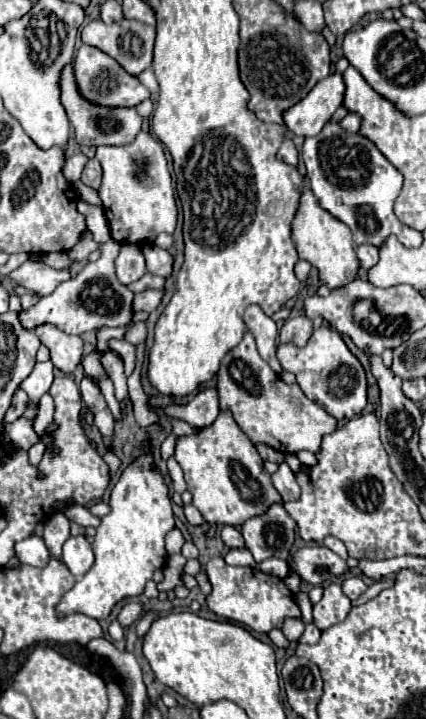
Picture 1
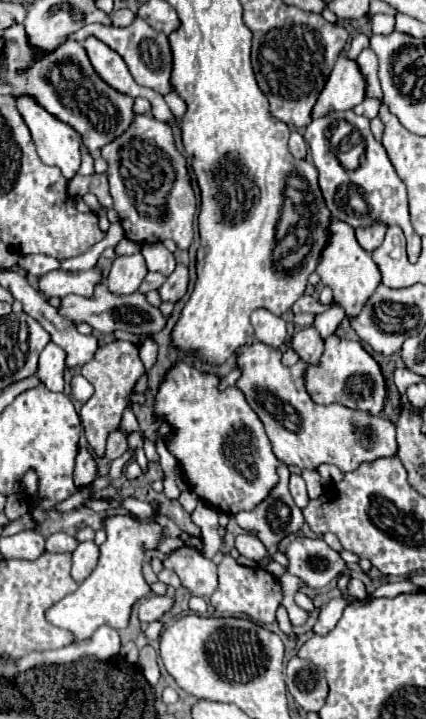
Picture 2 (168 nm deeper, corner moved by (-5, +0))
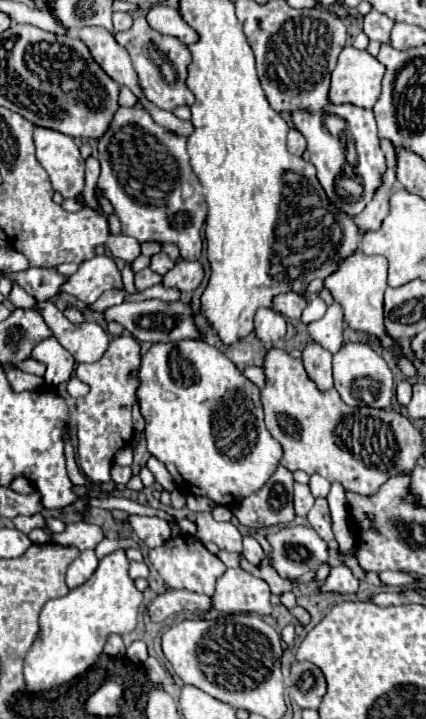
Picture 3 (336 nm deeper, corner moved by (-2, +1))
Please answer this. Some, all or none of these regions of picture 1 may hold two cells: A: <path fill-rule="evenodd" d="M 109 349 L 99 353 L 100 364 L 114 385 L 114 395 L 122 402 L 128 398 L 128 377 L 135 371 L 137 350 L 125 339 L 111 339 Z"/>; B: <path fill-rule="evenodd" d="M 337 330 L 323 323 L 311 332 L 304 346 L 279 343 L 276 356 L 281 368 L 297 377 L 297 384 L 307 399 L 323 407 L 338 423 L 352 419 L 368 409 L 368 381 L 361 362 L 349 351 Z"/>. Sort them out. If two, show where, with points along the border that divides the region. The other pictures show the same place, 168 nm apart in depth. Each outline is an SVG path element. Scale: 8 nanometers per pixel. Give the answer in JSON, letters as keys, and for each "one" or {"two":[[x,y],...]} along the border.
{"A":{"two":[[109,348],[112,348],[120,355],[123,363],[123,372],[127,377]]},"B":"one"}

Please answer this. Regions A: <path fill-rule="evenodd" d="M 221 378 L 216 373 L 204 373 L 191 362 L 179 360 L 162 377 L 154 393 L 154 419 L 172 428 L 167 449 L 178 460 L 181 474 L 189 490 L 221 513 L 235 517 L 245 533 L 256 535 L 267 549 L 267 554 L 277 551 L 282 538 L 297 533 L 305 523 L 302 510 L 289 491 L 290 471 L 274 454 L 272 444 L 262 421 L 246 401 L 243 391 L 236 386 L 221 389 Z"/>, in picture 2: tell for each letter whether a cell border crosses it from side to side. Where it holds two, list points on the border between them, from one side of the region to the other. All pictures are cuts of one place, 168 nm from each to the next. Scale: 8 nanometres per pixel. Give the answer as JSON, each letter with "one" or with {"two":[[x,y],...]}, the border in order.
{"A":{"two":[[281,464],[276,470],[278,479],[268,494],[252,508],[240,510],[233,516]]}}

